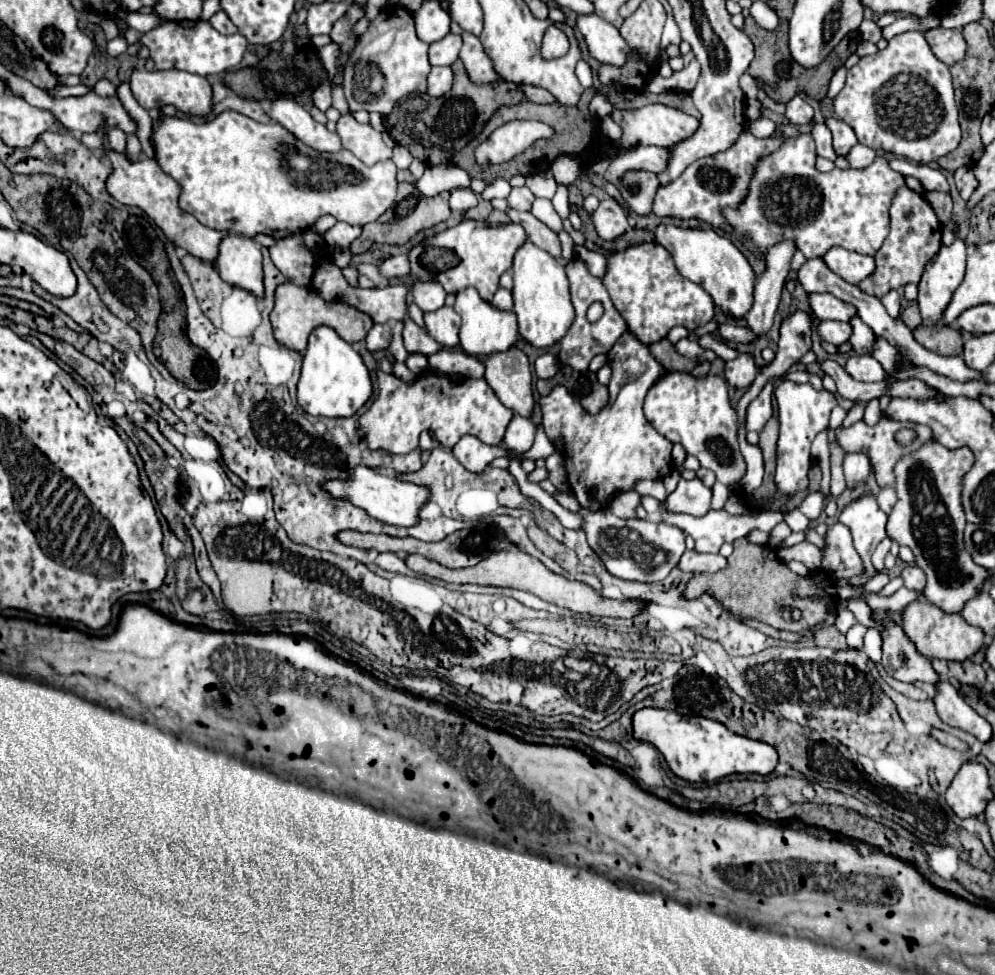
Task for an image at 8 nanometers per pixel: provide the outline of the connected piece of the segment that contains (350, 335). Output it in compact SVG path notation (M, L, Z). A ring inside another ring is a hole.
M286 281L280 287L276 287L274 309L270 311L270 321L272 321L274 339L280 345L294 349L298 353L306 351L308 335L312 333L312 329L316 329L320 325L332 327L348 343L362 341L366 337L366 333L370 331L370 327L374 325L372 319L368 315L364 315L362 311L356 311L354 307L348 307L346 303L340 303L338 299L336 301L324 301L310 287L298 287L292 281Z

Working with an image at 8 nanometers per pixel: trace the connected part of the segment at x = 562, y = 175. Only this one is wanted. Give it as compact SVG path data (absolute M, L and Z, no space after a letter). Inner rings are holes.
M562 155L558 157L554 163L552 163L552 173L554 173L554 179L558 185L570 185L576 181L576 177L580 175L580 163L578 159L570 157L570 155Z

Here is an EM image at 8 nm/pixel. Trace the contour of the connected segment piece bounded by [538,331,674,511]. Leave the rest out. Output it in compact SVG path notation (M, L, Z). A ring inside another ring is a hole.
M626 331L612 351L608 353L608 365L612 369L610 401L596 413L588 415L582 405L562 387L554 387L550 395L540 397L538 405L542 411L542 425L548 439L554 443L564 439L564 467L568 473L568 485L578 503L588 511L600 511L622 493L632 491L640 479L664 479L670 475L672 443L662 437L644 417L642 403L648 389L666 373L664 367L650 355L648 347L640 343L632 333ZM636 357L640 361L638 373L626 373L626 359Z

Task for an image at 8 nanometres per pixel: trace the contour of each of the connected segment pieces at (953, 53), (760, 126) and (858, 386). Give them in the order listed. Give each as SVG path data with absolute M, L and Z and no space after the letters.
M932 29L926 33L926 41L932 47L934 55L948 67L958 63L966 55L966 41L960 29Z
M762 117L760 121L750 123L748 129L750 129L756 137L762 137L762 139L764 139L764 137L770 137L770 135L776 131L776 123L770 121L770 119L766 119L766 117Z
M830 359L822 363L822 371L836 381L838 393L844 399L858 401L858 403L868 403L874 397L882 397L884 395L884 387L888 387L888 381L882 381L882 383L860 383L860 381L854 381L836 361L830 361Z

